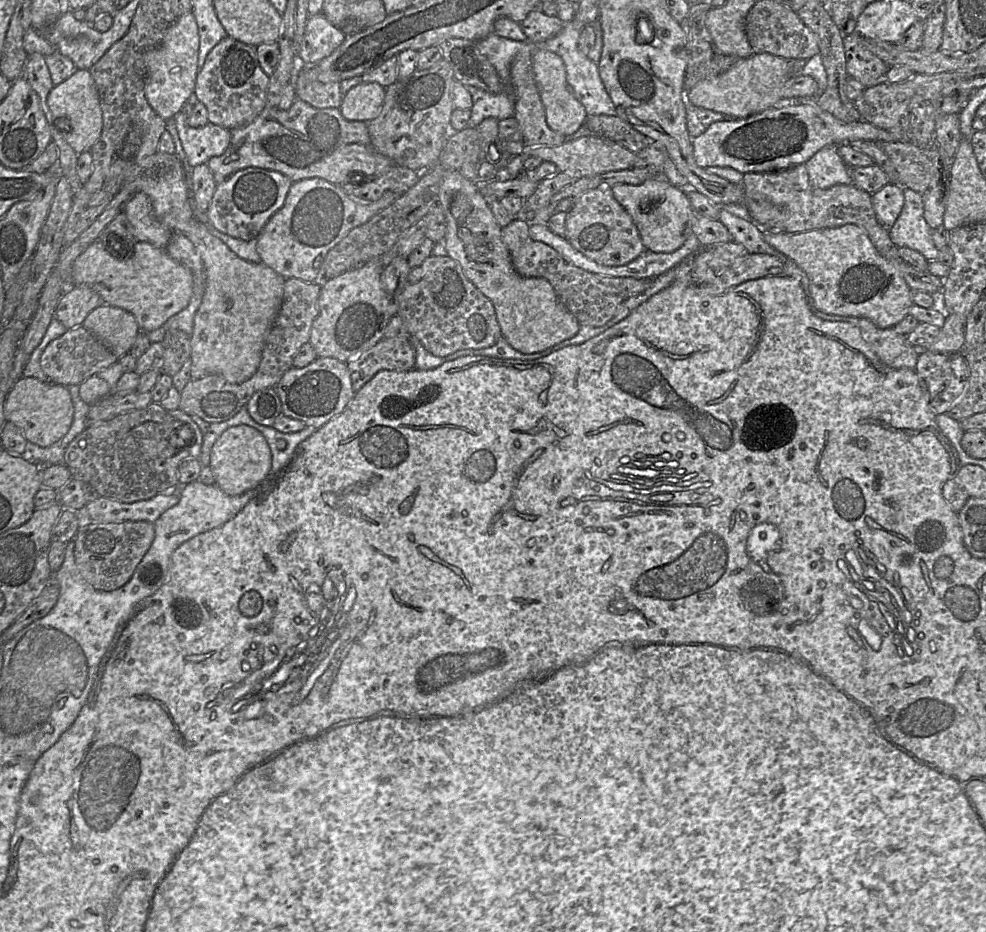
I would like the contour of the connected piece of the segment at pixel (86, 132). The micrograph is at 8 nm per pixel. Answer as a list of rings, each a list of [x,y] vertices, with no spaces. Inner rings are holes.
[[[87,69],[77,70],[71,77],[59,85],[53,86],[47,97],[47,104],[54,119],[69,119],[70,129],[63,133],[63,138],[73,150],[77,154],[90,151],[99,139],[103,127],[98,89],[90,71]]]

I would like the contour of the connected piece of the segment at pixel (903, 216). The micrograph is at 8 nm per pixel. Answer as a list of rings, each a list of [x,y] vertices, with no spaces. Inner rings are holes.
[[[903,187],[904,206],[894,225],[889,229],[892,242],[897,247],[918,251],[928,261],[937,260],[939,250],[932,238],[932,228],[924,218],[922,194]]]

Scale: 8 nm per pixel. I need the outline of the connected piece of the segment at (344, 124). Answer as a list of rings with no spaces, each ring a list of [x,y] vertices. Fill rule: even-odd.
[[[296,99],[288,110],[264,108],[249,124],[230,130],[230,143],[226,151],[207,162],[217,184],[238,170],[257,167],[278,171],[292,182],[308,178],[321,178],[335,185],[353,183],[354,177],[374,180],[391,169],[395,164],[381,155],[373,147],[367,122],[346,120],[340,108],[314,108],[308,103]]]

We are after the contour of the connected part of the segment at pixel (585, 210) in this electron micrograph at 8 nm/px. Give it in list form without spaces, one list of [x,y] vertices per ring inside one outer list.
[[[607,185],[574,198],[574,205],[567,212],[564,237],[586,257],[605,266],[625,265],[646,250],[633,219],[613,196],[612,187]]]

